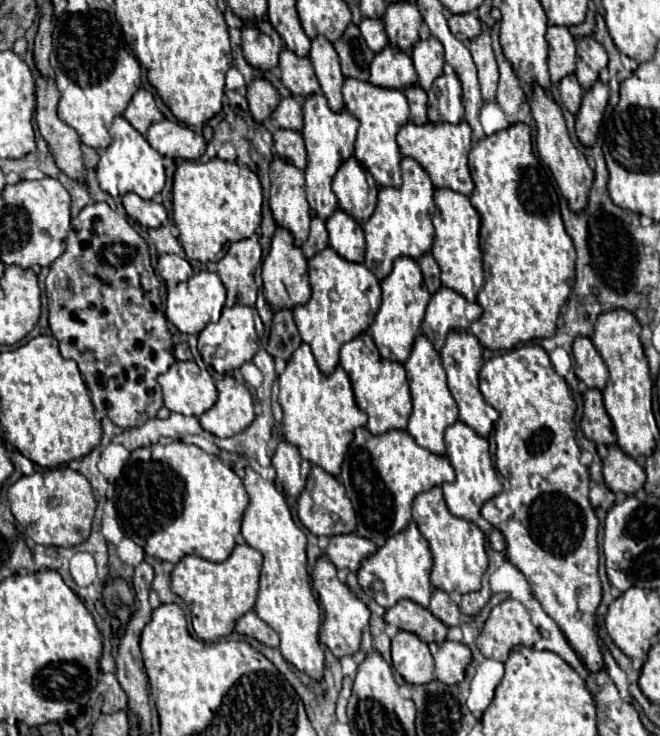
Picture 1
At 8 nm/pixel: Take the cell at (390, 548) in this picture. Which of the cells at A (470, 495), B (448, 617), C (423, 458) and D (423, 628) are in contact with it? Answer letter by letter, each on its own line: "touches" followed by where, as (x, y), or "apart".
A: apart
B: touches (430, 597)
C: touches (394, 534)
D: touches (408, 599)

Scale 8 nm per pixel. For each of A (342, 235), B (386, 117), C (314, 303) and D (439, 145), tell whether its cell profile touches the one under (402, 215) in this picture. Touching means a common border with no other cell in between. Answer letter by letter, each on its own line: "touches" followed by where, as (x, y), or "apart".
A: touches (364, 242)
B: touches (400, 177)
C: touches (372, 271)
D: touches (421, 167)

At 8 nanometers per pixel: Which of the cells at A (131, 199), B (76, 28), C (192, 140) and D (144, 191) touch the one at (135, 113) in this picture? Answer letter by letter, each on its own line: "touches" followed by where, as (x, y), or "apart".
A: apart
B: touches (129, 101)
C: touches (153, 123)
D: touches (132, 126)

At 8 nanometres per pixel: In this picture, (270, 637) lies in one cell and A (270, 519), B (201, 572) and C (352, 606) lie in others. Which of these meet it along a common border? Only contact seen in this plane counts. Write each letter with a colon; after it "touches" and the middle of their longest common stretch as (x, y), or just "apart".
A: touches (267, 625)
B: touches (241, 616)
C: apart

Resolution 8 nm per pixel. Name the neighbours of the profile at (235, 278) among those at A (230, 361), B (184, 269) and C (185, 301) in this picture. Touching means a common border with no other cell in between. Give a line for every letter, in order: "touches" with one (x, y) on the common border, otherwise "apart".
A: touches (240, 304)
B: apart
C: touches (224, 286)

